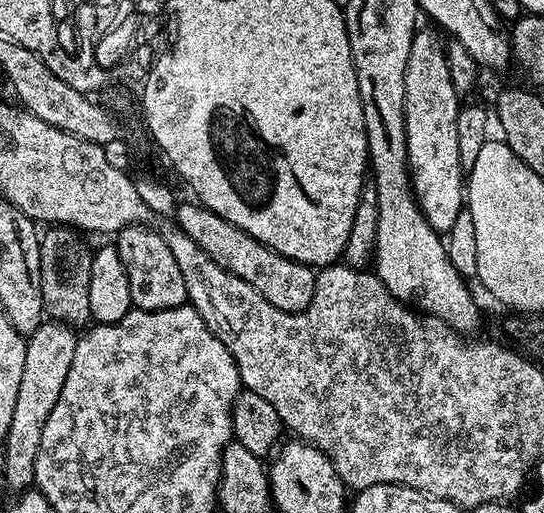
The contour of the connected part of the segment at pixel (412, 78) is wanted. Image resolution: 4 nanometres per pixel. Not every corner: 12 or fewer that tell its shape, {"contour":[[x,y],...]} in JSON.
{"contour":[[440,33],[405,70],[411,191],[432,230],[465,209],[461,97]]}

